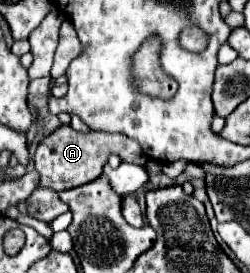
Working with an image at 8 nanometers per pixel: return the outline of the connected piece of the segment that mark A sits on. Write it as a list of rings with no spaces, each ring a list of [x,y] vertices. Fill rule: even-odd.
[[[61,125],[53,133],[41,139],[33,155],[33,165],[35,165],[35,171],[39,173],[39,187],[65,191],[65,189],[91,183],[103,173],[103,167],[109,155],[113,153],[119,155],[121,161],[127,161],[127,163],[135,163],[135,165],[147,163],[147,157],[141,151],[141,145],[123,133],[103,133],[103,131],[93,131],[93,129],[83,133],[83,131],[75,131],[69,125]]]

